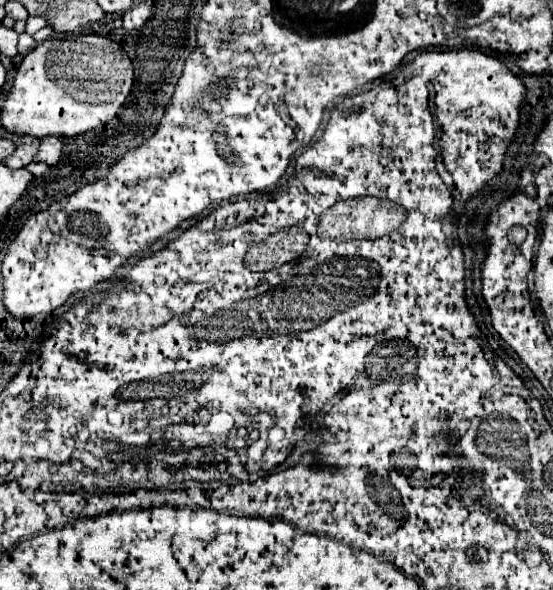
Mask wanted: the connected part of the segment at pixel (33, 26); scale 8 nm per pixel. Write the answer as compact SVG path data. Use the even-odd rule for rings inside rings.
M29 16L27 18L27 25L26 25L25 33L27 33L30 36L33 36L40 29L47 27L47 26L53 27L52 24L50 24L49 22L47 22L45 19L41 17Z

